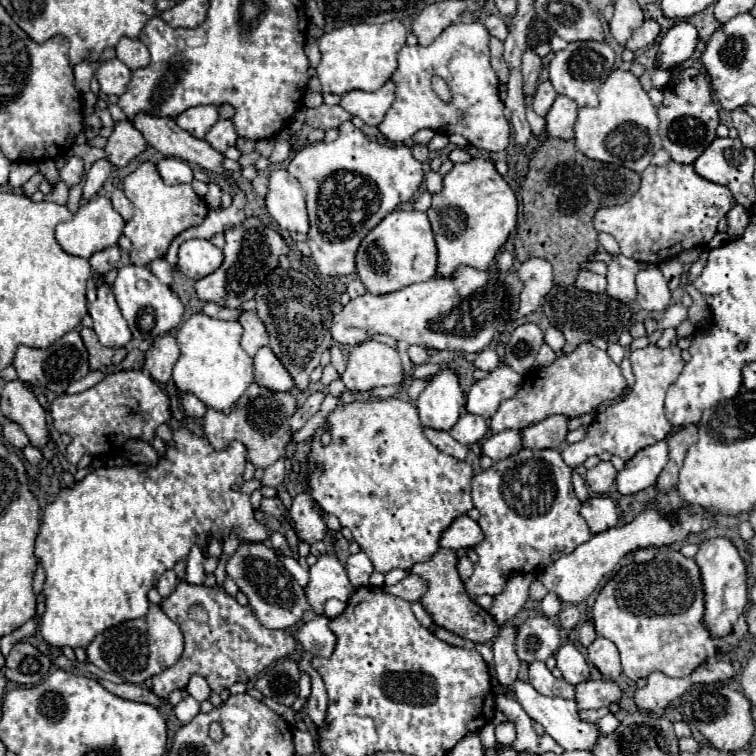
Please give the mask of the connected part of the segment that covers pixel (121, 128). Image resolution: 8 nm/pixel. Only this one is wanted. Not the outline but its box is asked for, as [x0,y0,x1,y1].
[106,122,146,168]

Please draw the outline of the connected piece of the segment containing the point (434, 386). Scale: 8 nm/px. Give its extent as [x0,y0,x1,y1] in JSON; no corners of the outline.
[416,366,464,430]

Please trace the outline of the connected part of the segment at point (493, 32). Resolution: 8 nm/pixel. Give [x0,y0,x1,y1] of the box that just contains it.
[484,16,508,40]

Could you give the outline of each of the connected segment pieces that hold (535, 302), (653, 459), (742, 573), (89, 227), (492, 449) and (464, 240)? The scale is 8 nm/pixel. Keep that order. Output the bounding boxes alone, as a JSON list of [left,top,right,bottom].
[[512,258,554,320],[616,440,668,494],[696,538,748,638],[56,196,126,258],[482,430,522,462],[426,158,517,278]]

